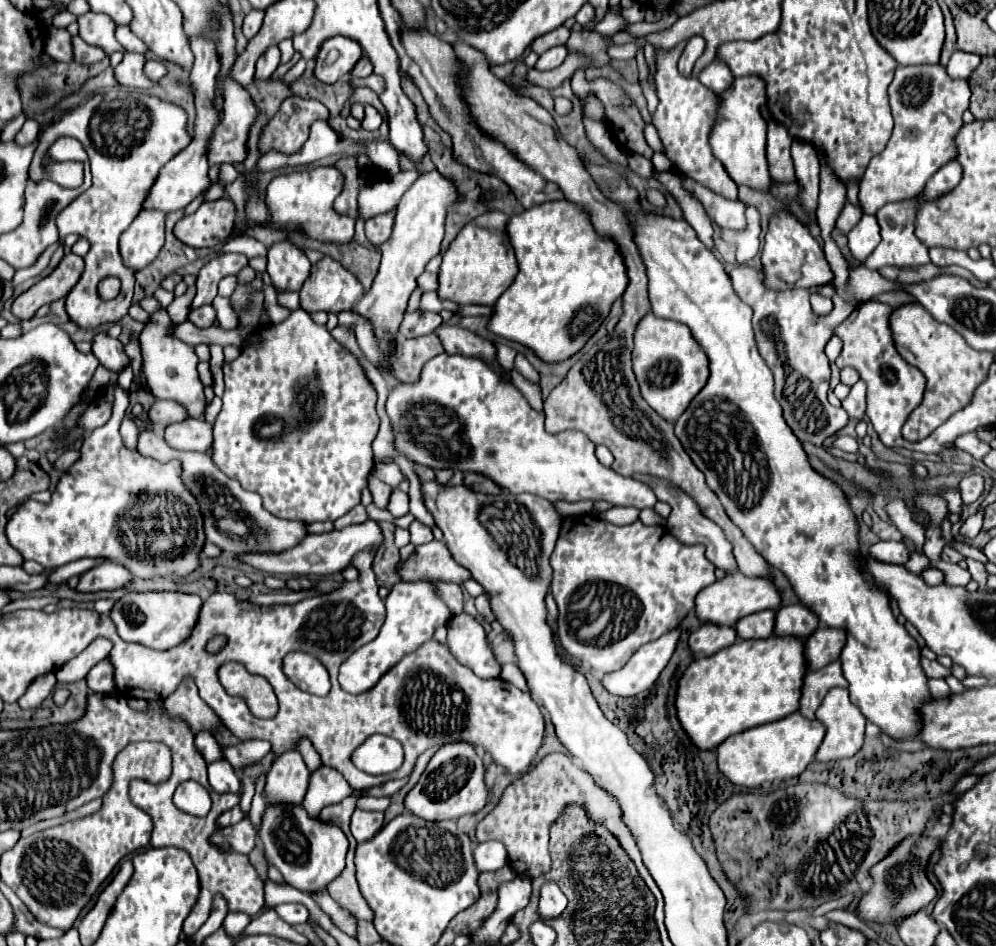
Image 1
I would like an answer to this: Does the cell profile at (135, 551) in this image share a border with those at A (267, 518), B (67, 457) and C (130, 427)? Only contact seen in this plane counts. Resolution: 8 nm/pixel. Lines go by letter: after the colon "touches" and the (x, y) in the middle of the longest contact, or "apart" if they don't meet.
A: touches (183, 482)
B: touches (74, 462)
C: touches (122, 436)

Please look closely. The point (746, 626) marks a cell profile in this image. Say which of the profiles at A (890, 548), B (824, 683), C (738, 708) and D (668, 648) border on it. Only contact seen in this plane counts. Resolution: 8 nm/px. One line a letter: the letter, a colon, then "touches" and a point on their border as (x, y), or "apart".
A: apart
B: apart
C: touches (755, 638)
D: apart

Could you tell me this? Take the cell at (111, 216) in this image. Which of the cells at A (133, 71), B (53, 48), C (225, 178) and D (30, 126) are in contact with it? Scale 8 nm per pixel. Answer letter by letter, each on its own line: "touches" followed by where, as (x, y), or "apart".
A: touches (132, 89)
B: apart
C: apart
D: touches (37, 133)

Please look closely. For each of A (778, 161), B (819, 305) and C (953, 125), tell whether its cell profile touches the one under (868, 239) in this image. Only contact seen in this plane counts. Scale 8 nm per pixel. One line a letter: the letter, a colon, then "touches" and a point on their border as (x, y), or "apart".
A: apart
B: apart
C: touches (868, 213)

